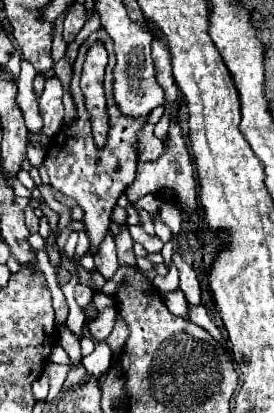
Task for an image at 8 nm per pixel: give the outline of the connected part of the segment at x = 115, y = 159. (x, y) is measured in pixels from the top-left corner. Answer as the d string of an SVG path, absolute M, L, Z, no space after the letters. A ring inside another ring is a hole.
M102 28L92 36L96 36L98 42L108 46L108 74L104 78L104 84L106 84L106 100L108 100L106 108L110 112L110 132L108 132L106 146L96 148L96 144L92 140L90 114L86 112L84 94L80 90L80 84L78 84L80 74L82 74L82 62L84 62L84 56L88 52L88 46L90 46L90 42L86 40L78 50L78 58L74 62L74 80L72 80L72 96L74 96L74 104L78 108L78 118L68 128L60 128L60 132L54 136L54 144L50 146L50 152L46 154L46 160L44 160L44 166L46 166L48 176L50 176L50 184L54 186L54 190L60 190L68 198L76 200L76 204L84 210L84 232L90 240L88 254L98 252L100 242L106 238L110 216L112 216L112 210L116 206L116 200L120 198L124 188L128 184L132 184L132 180L136 178L136 164L138 164L136 132L146 124L146 118L132 120L132 118L126 118L120 114L120 110L112 98L112 70L116 64L112 40Z

